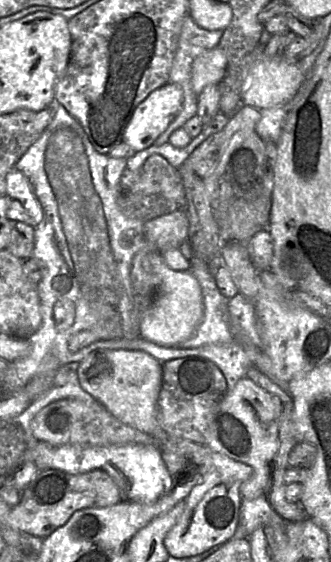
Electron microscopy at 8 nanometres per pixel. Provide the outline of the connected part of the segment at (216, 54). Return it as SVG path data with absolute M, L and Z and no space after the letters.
M218 47L207 50L198 56L191 67L191 84L198 96L205 87L219 85L227 71L228 60L224 51Z

